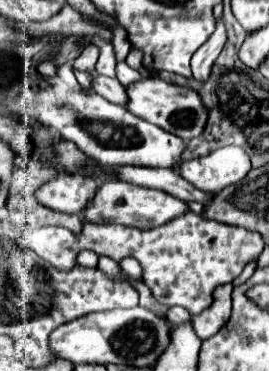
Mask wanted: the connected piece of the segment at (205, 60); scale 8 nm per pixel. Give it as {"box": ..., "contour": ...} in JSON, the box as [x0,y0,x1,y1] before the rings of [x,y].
{"box":[191,18,227,82],"contour":[[[219,18],[217,20],[217,30],[213,32],[213,36],[191,58],[193,78],[197,82],[207,82],[207,78],[211,74],[211,66],[213,66],[215,58],[219,56],[225,40],[227,40],[227,34],[225,34],[225,26],[223,26],[223,18]]]}

